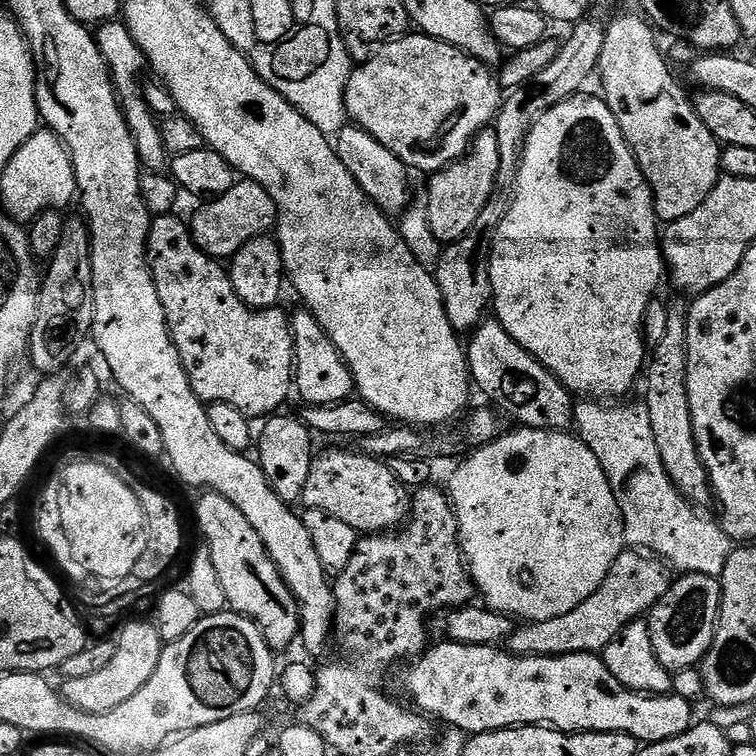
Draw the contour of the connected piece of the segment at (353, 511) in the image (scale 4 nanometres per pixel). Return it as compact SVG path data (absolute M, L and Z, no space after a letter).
M332 448L313 459L310 478L302 501L304 508L317 508L334 514L358 534L383 534L399 529L407 521L412 506L409 489L394 478L387 463L375 456L365 456L359 450L343 452Z

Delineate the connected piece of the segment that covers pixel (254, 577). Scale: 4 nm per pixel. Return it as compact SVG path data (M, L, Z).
M205 491L201 496L204 497L196 504L196 524L204 535L203 543L210 550L218 582L222 582L222 590L228 599L228 608L254 621L269 648L286 647L291 640L297 639L300 610L282 574L266 555L266 546L262 546L258 534L254 534L254 526L246 522L242 510L238 510L234 502L222 498L217 492Z

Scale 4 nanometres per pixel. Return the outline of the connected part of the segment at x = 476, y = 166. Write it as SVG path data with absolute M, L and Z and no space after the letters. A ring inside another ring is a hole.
M485 130L476 135L470 151L463 158L440 169L431 177L428 184L426 207L430 230L441 242L451 242L462 238L474 226L482 206L494 190L498 178L498 138L495 131Z

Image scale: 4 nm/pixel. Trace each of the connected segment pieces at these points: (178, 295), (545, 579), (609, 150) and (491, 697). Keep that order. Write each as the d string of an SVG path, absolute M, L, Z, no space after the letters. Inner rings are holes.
M176 214L167 216L157 216L153 219L150 230L148 231L148 269L152 272L152 277L156 283L158 290L158 298L162 302L162 310L166 314L166 322L168 323L168 333L172 335L174 346L180 355L182 366L186 370L186 374L190 378L190 386L194 390L194 394L200 400L203 400L205 405L217 404L218 402L226 402L230 406L242 410L242 414L249 418L267 418L273 414L279 413L280 408L288 400L288 395L291 397L294 392L294 354L292 353L292 330L290 327L290 316L286 311L283 312L283 307L275 308L248 308L238 298L238 294L232 285L232 278L227 267L224 268L219 259L210 257L197 246L192 240L192 233L189 225L184 224L176 217Z
M523 426L515 429L517 432L505 431L494 442L475 449L469 460L461 459L452 481L446 484L448 498L452 502L452 508L456 512L456 530L460 537L460 551L464 553L464 563L469 572L472 573L472 582L478 596L483 603L491 608L493 612L501 612L503 616L510 616L520 622L531 622L534 620L549 620L550 618L562 618L562 614L570 614L574 606L582 606L598 586L610 574L610 566L625 551L624 523L618 502L614 498L614 490L606 478L606 470L594 458L594 454L586 447L579 436L569 434L564 430L549 430L547 428L525 428Z
M577 94L570 97L566 102L558 102L558 106L554 106L550 110L546 110L538 118L538 122L534 122L534 126L530 130L530 134L524 143L524 153L522 154L522 162L520 163L520 173L518 174L518 182L516 183L516 193L512 196L512 204L508 207L506 218L502 218L502 222L494 229L494 239L492 242L492 250L488 262L488 273L492 279L492 298L491 307L494 309L495 319L500 321L500 325L510 334L510 338L514 338L514 342L518 342L518 346L522 346L522 350L526 350L538 363L546 370L550 370L550 374L554 374L554 378L558 378L558 382L562 382L562 386L566 386L568 391L580 398L591 398L597 402L612 402L617 398L624 398L628 391L635 386L636 380L641 379L642 373L646 368L646 345L644 342L644 315L648 309L648 303L657 295L656 287L660 284L660 279L665 279L666 265L664 262L664 254L662 251L662 236L656 226L658 219L655 212L655 202L652 200L651 186L648 185L647 178L643 176L639 162L632 153L630 145L627 144L626 138L623 136L622 130L619 128L618 120L610 110L610 106L599 95L588 96L589 94Z
M443 642L435 648L429 647L420 653L411 662L403 665L404 673L400 676L400 684L404 687L404 692L409 696L411 703L423 715L431 718L433 721L448 724L449 729L465 734L477 736L483 732L497 732L503 728L523 728L525 726L547 726L554 728L558 732L626 732L629 736L633 736L641 745L657 744L658 742L666 742L670 738L674 738L678 734L682 734L687 728L692 727L694 717L692 717L693 701L687 700L673 694L665 694L663 696L650 696L639 692L632 692L626 686L622 686L622 682L618 682L618 678L614 678L614 674L610 674L608 667L604 665L603 659L599 655L591 652L579 652L578 654L566 654L565 656L514 656L511 652L500 646L491 644L453 644L451 642Z

